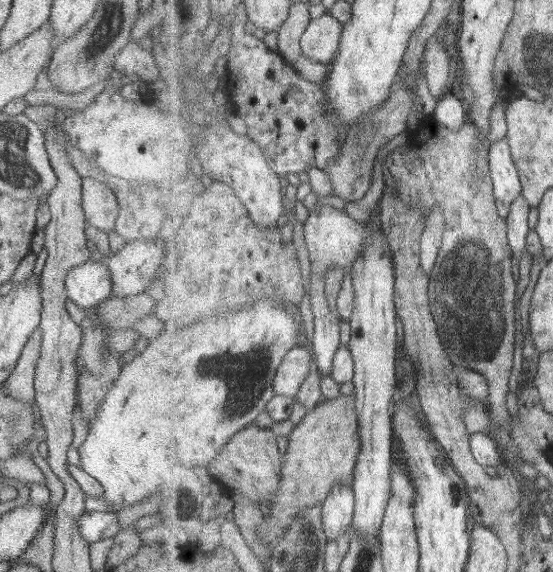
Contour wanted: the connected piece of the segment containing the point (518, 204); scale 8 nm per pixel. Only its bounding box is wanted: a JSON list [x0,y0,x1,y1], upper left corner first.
[508,194,532,259]

